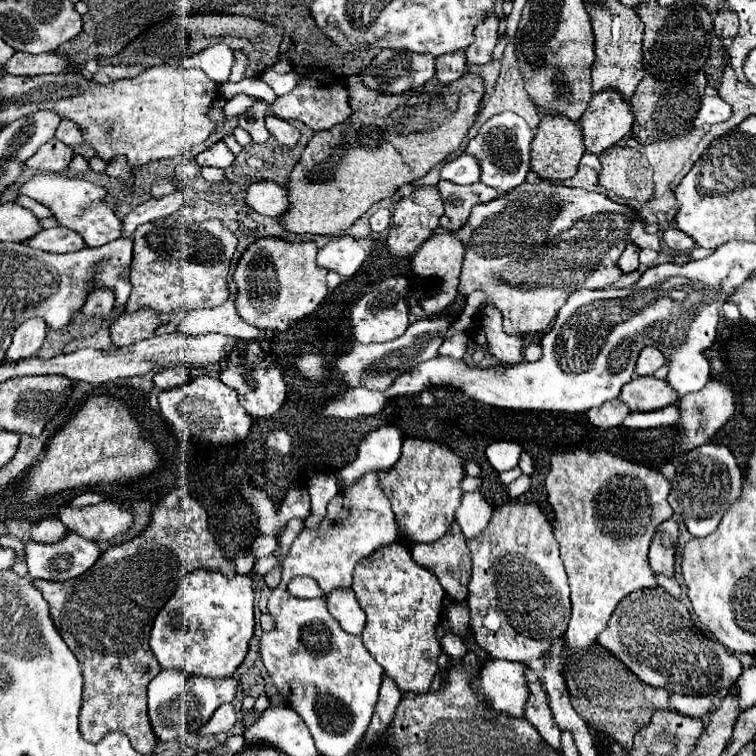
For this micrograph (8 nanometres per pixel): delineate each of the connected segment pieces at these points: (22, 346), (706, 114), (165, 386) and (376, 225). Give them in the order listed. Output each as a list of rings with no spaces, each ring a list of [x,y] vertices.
[[[27,320],[27,322],[23,322],[13,334],[13,342],[11,342],[9,350],[7,350],[5,362],[15,364],[19,360],[35,356],[39,352],[39,348],[43,346],[45,334],[47,334],[47,328],[45,328],[43,320]]]
[[[705,96],[701,110],[699,110],[699,120],[701,124],[717,124],[725,122],[731,118],[731,106],[721,100],[719,96]]]
[[[185,364],[175,366],[175,368],[167,368],[159,374],[155,374],[155,386],[159,390],[171,390],[171,388],[179,388],[183,384],[187,384],[191,380],[189,376],[189,368]]]
[[[381,208],[377,210],[371,218],[369,218],[369,224],[371,224],[371,230],[373,232],[385,232],[389,228],[389,222],[391,222],[391,212],[387,208]]]

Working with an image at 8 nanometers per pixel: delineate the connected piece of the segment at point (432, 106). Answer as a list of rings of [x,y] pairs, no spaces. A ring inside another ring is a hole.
[[[357,74],[343,78],[343,84],[347,86],[353,114],[343,124],[323,132],[315,132],[309,138],[303,156],[295,164],[285,186],[289,208],[287,212],[283,212],[279,222],[287,232],[333,236],[347,230],[375,202],[391,198],[399,186],[423,178],[435,164],[443,162],[449,154],[453,154],[473,126],[479,102],[483,98],[483,80],[481,76],[473,74],[463,76],[447,86],[435,82],[433,78],[427,84],[399,96],[367,90]]]

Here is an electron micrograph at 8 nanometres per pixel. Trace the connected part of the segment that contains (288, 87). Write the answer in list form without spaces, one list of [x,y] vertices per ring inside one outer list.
[[[273,70],[265,71],[260,79],[263,80],[268,86],[271,86],[279,96],[291,92],[295,88],[295,84],[299,82],[299,76],[295,72],[289,72],[289,74],[278,74]]]

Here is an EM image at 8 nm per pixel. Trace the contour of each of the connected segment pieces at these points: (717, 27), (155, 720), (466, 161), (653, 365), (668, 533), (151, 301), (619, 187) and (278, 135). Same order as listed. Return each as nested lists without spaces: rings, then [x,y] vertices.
[[[717,12],[713,18],[713,30],[719,38],[733,38],[737,34],[739,20],[733,12]]]
[[[161,670],[149,682],[149,718],[153,732],[161,742],[171,742],[195,734],[203,724],[209,722],[213,712],[225,704],[233,702],[239,690],[239,680],[233,676],[227,678],[205,678],[205,676],[183,676],[185,672]]]
[[[461,154],[451,162],[445,162],[441,168],[441,180],[455,184],[473,184],[479,180],[479,162],[469,154]]]
[[[647,346],[647,348],[643,348],[643,350],[639,352],[635,372],[637,372],[639,376],[649,376],[649,374],[653,374],[653,372],[655,372],[659,366],[663,366],[663,364],[665,364],[663,354],[661,354],[657,348]]]
[[[667,520],[659,524],[651,548],[649,548],[649,566],[653,568],[655,574],[665,574],[673,576],[675,572],[675,542],[677,542],[679,530],[675,520]]]
[[[173,216],[155,220],[141,224],[133,234],[133,240],[135,248],[129,274],[133,290],[125,304],[127,312],[151,308],[157,314],[169,314],[179,310],[215,308],[227,302],[227,272],[235,254],[237,238],[219,218],[193,224],[183,224]]]
[[[613,146],[607,152],[603,152],[601,166],[603,166],[601,176],[599,176],[601,186],[605,186],[607,190],[615,192],[619,198],[625,198],[625,200],[639,200],[641,204],[651,200],[651,196],[653,196],[653,170],[651,170],[649,162],[637,150]]]
[[[267,116],[265,118],[267,130],[269,134],[285,148],[295,148],[295,144],[299,142],[299,130],[295,126],[291,126],[287,120],[281,120],[277,116]]]

